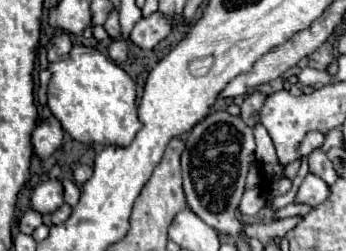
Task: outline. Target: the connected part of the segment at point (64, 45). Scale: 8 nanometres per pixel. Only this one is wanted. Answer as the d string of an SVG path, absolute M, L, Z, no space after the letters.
M64 31L56 33L56 35L48 41L48 61L54 63L54 61L66 57L66 55L70 53L70 49L72 49L72 41L70 41L68 33L64 33Z

